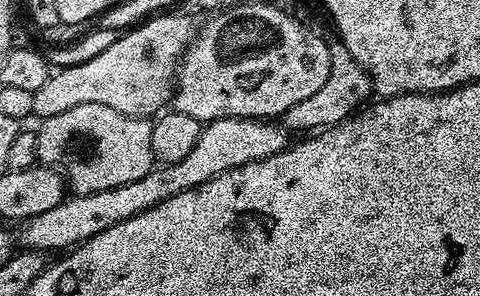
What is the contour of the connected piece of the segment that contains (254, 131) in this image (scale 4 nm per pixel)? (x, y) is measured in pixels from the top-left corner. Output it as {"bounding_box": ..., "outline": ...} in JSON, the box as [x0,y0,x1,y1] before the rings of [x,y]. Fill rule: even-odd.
{"bounding_box":[16,116,292,254],"outline":[[[233,116],[209,121],[200,134],[200,142],[188,153],[188,158],[180,158],[180,162],[163,164],[150,169],[144,178],[136,178],[136,182],[128,182],[124,186],[112,186],[112,190],[96,190],[96,194],[70,194],[52,210],[44,210],[44,214],[36,214],[17,225],[16,240],[23,249],[51,254],[62,254],[73,250],[88,238],[100,234],[100,230],[108,230],[108,226],[116,226],[116,222],[124,222],[176,194],[189,188],[199,188],[204,182],[232,170],[236,166],[244,166],[248,162],[256,162],[260,158],[272,158],[272,154],[280,154],[291,143],[292,136],[281,123],[271,122],[266,118],[249,116]]]}

